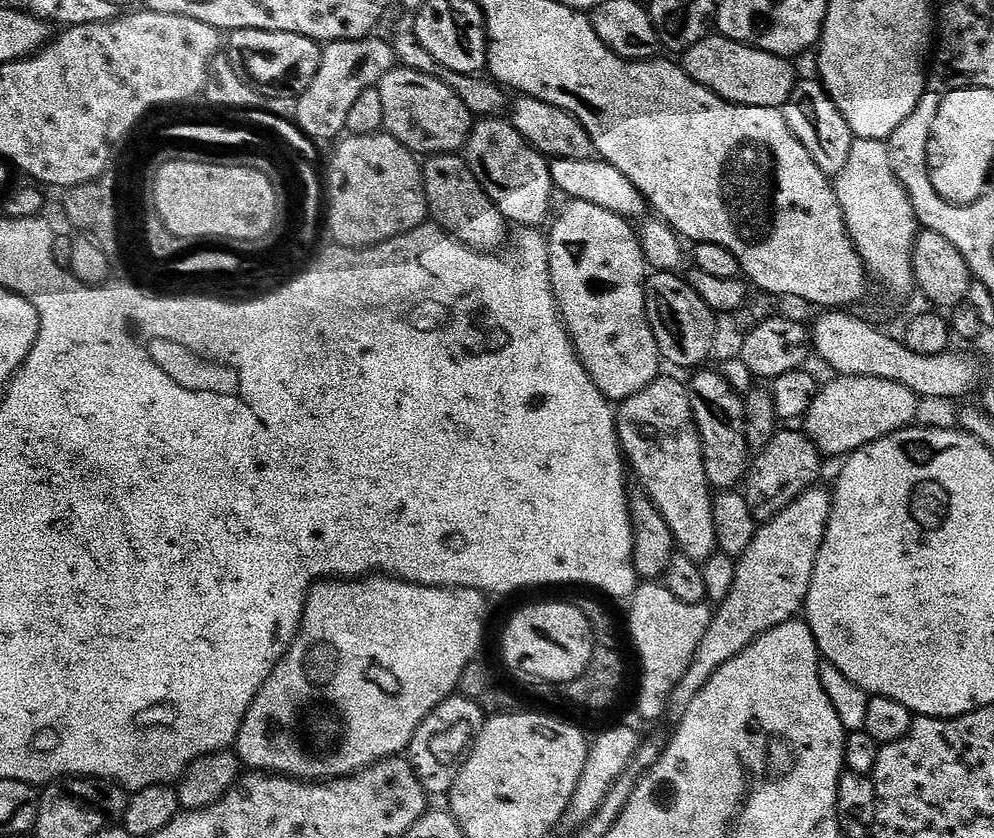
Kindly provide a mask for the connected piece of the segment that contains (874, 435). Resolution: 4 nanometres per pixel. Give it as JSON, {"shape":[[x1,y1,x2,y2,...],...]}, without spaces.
{"shape":[[838,374,819,387,802,425,804,432,821,455,851,455,862,445,876,441,897,428,907,428,918,416,918,397,906,386,892,379,874,375]]}

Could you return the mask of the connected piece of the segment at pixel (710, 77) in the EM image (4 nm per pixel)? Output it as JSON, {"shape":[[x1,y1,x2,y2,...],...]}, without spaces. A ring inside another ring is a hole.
{"shape":[[709,34,696,44,687,45,685,52,688,53,682,59,682,67,690,79,732,104,780,108,791,101,792,87,798,79,791,59,753,48,750,44,739,44,719,34]]}

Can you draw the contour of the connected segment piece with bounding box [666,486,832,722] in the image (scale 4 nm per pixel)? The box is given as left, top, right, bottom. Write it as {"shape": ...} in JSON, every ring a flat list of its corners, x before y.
{"shape":[[813,486,790,502,776,517,770,518,769,521,761,523,757,527,750,546,746,546,746,550,735,561,734,584,726,594,725,600,720,602,713,611,710,626,706,630,706,635,702,637,698,651,694,654,694,662,690,662,690,670,686,670,686,674,682,674,682,682,678,682,678,686,674,686,672,699,666,705,667,719,672,719,672,722,682,719,690,702,694,702,694,698,698,698,698,694,706,686,706,682,710,682,710,678,714,678,714,674,718,674,722,665,730,662,738,654,742,654,742,650,749,648,763,632,769,632,771,628,776,628,780,624,786,623,787,620,793,619,803,609,831,513,831,495,827,491,824,493,820,486]]}

